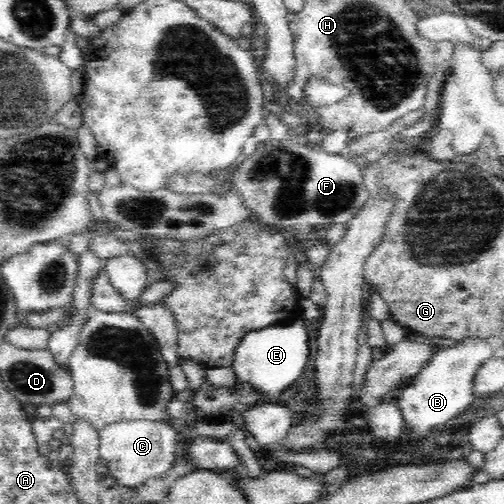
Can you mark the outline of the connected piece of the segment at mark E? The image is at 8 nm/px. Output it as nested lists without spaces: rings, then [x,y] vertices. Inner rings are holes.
[[[298,317],[248,332],[234,352],[232,368],[237,380],[268,396],[286,392],[306,372],[306,363],[310,359],[310,332],[306,326],[306,320]]]

